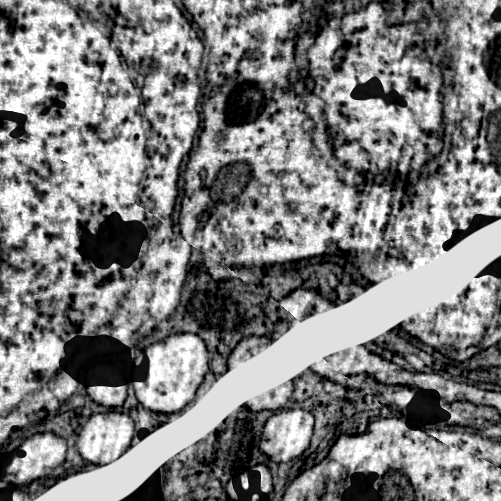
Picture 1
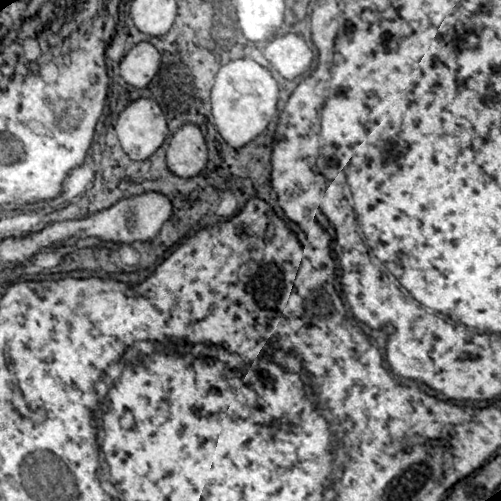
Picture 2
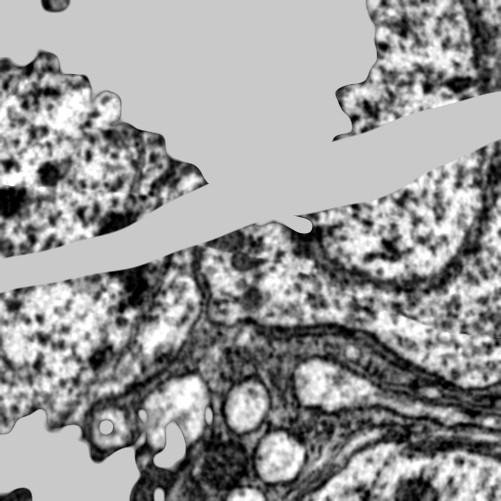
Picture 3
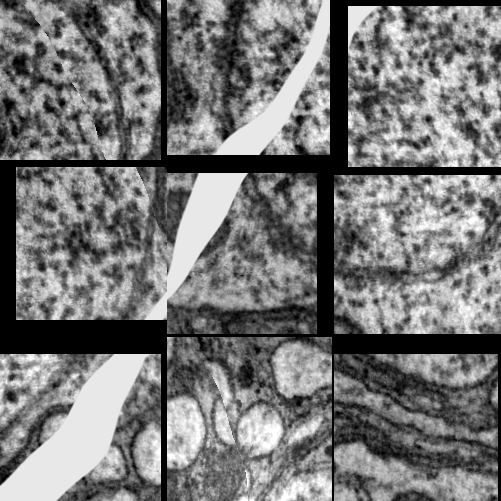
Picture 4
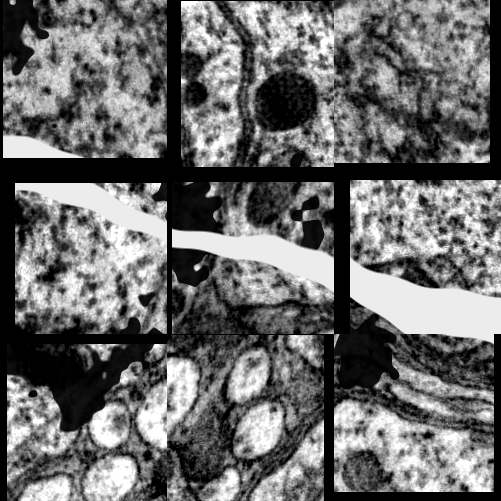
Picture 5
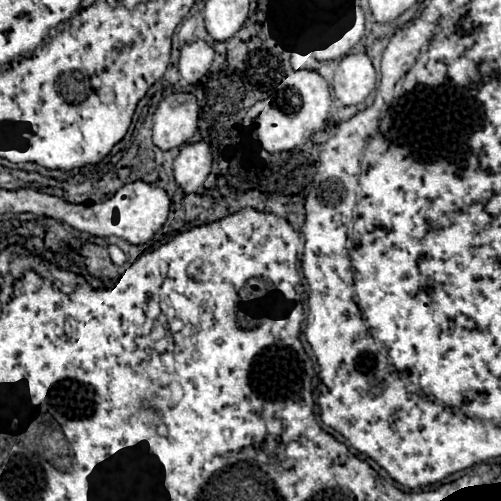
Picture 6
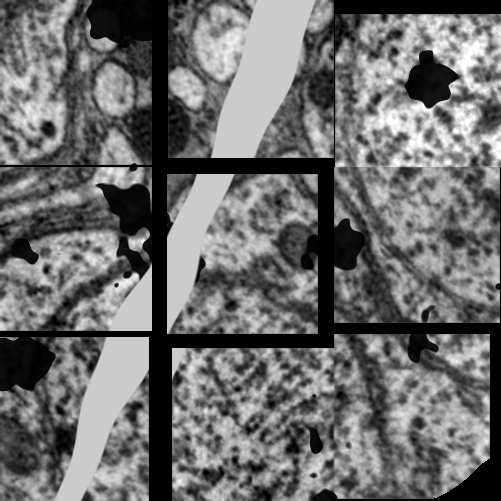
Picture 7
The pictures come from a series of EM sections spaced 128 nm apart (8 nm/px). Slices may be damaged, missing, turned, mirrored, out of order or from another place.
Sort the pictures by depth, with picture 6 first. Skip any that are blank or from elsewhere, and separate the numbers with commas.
6, 5, 1, 2, 3, 4, 7

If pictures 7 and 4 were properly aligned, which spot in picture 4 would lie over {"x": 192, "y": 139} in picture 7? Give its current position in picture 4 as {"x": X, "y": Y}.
{"x": 228, "y": 348}

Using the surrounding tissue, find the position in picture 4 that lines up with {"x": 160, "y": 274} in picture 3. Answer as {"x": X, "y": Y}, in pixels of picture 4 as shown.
{"x": 151, "y": 247}

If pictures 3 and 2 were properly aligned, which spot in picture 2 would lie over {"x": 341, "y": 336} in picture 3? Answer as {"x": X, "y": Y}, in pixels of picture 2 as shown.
{"x": 154, "y": 250}

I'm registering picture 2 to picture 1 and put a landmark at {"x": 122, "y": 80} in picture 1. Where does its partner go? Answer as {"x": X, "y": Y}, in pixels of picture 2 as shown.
{"x": 434, "y": 304}

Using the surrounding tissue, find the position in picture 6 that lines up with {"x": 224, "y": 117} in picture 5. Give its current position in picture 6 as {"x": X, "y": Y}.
{"x": 333, "y": 341}

